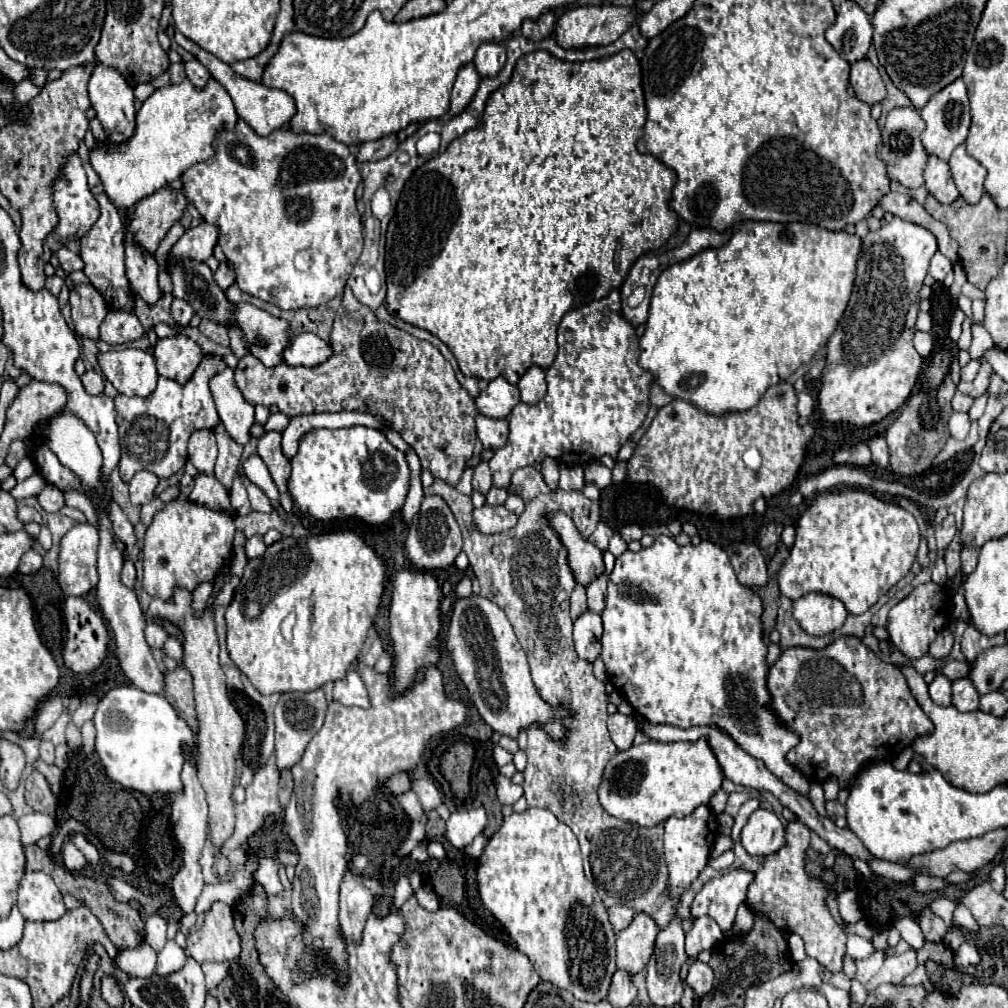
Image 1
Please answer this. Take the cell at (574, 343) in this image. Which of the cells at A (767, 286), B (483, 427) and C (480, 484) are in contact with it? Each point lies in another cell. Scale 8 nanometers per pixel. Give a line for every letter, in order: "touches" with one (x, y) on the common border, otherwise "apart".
A: touches (643, 366)
B: touches (508, 436)
C: touches (490, 472)

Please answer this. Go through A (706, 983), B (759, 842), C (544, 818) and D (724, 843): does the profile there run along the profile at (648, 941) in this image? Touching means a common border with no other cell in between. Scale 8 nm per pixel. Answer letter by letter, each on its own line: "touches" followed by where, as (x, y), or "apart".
A: apart
B: apart
C: touches (615, 951)
D: apart

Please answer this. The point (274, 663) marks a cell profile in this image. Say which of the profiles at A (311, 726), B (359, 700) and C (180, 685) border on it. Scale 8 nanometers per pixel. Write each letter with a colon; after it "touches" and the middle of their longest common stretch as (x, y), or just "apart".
A: touches (301, 691)
B: touches (344, 675)
C: apart

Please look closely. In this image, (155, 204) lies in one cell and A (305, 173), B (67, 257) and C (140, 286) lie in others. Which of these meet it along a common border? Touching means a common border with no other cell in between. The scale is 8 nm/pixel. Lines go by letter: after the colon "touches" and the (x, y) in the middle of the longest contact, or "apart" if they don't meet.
A: touches (184, 196)
B: apart
C: touches (140, 245)

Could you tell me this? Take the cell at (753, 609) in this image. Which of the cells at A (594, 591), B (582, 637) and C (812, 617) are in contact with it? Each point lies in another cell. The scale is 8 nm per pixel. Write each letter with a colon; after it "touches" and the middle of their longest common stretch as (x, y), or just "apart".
A: touches (605, 595)
B: touches (602, 634)
C: apart

